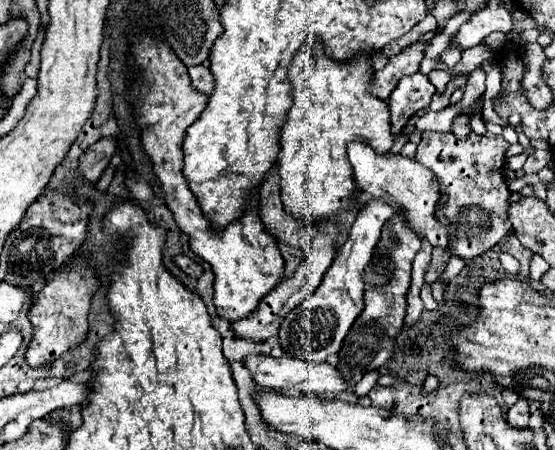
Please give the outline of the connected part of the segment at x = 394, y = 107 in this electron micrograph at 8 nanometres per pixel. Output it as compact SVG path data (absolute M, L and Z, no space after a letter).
M414 73L410 77L400 79L388 99L392 115L392 135L396 135L414 113L430 105L434 91L436 87L428 83L428 75L424 73Z

